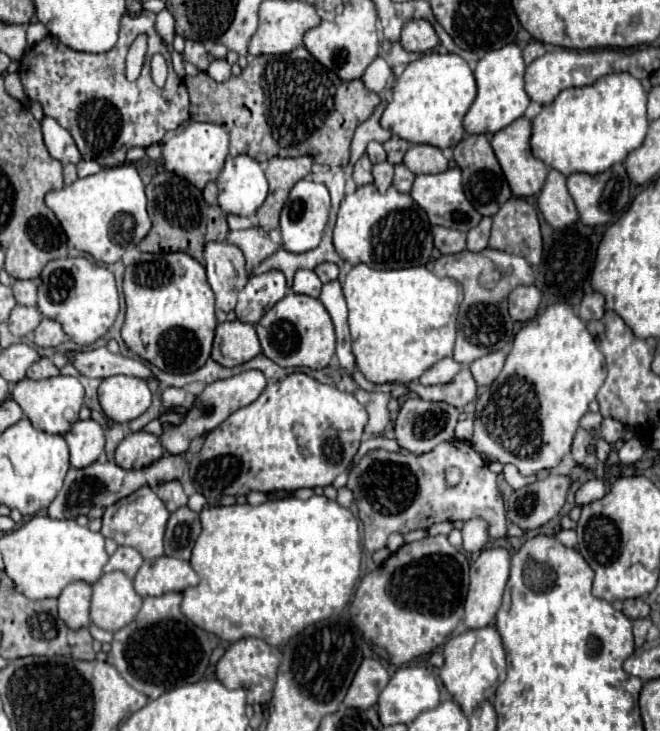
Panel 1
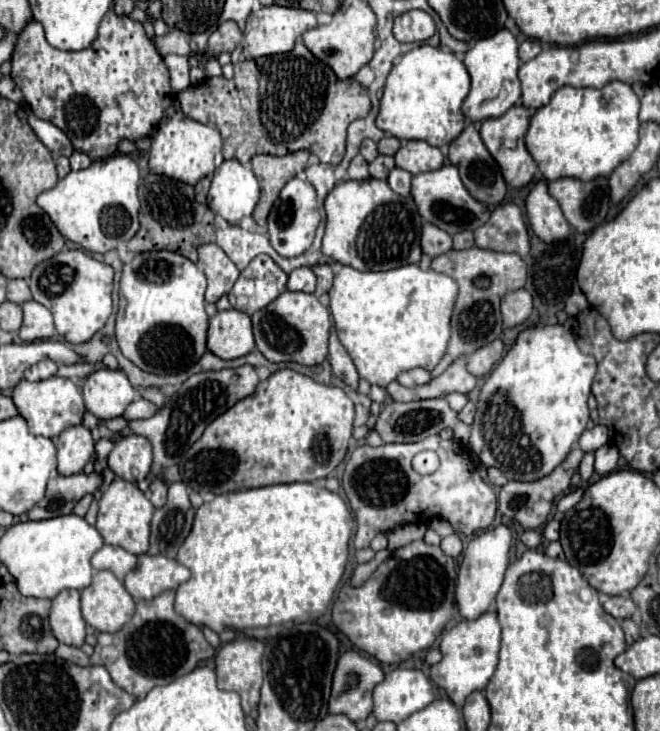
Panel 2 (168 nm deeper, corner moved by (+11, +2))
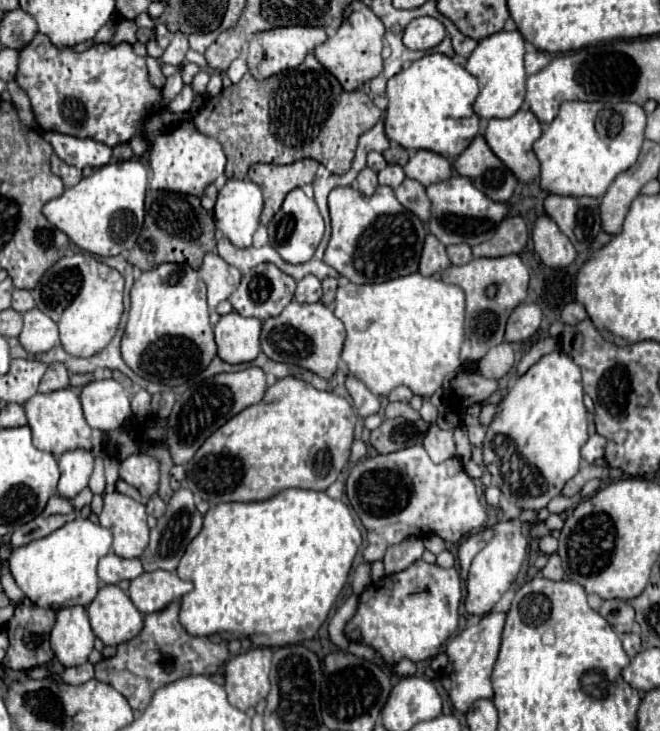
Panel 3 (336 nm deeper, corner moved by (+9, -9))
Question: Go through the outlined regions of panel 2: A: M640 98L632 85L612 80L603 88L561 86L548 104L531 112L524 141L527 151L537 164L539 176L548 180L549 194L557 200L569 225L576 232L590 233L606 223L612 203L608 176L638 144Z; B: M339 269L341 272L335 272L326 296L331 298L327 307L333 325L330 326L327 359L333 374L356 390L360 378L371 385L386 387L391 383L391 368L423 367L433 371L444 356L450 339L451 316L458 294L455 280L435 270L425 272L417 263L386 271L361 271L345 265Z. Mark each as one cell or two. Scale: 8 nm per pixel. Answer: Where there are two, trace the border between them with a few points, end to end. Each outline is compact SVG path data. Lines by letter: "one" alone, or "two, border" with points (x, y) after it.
A: two, border (607, 177), (600, 176), (583, 181), (576, 177), (565, 176), (548, 181)
B: two, border (333, 324), (340, 343), (360, 377)

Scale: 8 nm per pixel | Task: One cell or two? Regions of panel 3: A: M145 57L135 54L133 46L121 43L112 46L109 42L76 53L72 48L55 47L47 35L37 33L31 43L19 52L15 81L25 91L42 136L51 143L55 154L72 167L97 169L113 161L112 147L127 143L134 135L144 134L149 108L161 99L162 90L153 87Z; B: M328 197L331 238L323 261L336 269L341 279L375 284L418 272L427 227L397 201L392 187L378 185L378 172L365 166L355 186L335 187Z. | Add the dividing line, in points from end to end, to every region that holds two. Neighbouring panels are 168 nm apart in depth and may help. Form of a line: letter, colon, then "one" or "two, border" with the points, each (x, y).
A: two, border (41, 131), (53, 130), (80, 137), (91, 137), (104, 142), (111, 148)
B: two, border (378, 185), (371, 195), (364, 194), (355, 186)

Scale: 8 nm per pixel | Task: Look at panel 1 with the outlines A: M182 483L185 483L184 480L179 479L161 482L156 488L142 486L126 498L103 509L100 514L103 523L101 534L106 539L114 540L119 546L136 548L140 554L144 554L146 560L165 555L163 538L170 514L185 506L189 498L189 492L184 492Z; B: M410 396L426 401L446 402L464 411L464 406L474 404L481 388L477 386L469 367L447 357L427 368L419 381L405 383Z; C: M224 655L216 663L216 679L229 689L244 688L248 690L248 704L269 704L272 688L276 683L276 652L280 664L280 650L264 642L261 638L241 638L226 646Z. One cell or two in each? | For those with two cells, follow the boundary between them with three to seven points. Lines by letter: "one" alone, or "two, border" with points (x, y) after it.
A: two, border (156, 488), (157, 496), (170, 512)
B: two, border (465, 367), (450, 381), (445, 383), (433, 385), (418, 383)
C: one

